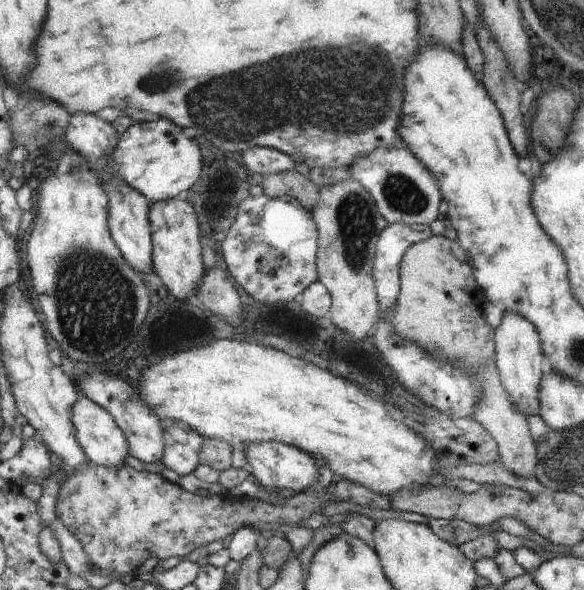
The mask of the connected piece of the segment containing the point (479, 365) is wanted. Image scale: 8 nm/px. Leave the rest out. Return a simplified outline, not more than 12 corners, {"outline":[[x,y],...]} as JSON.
{"outline":[[431,235],[379,312],[403,340],[477,382],[471,419],[505,470],[533,474],[525,416],[497,376],[467,255]]}

